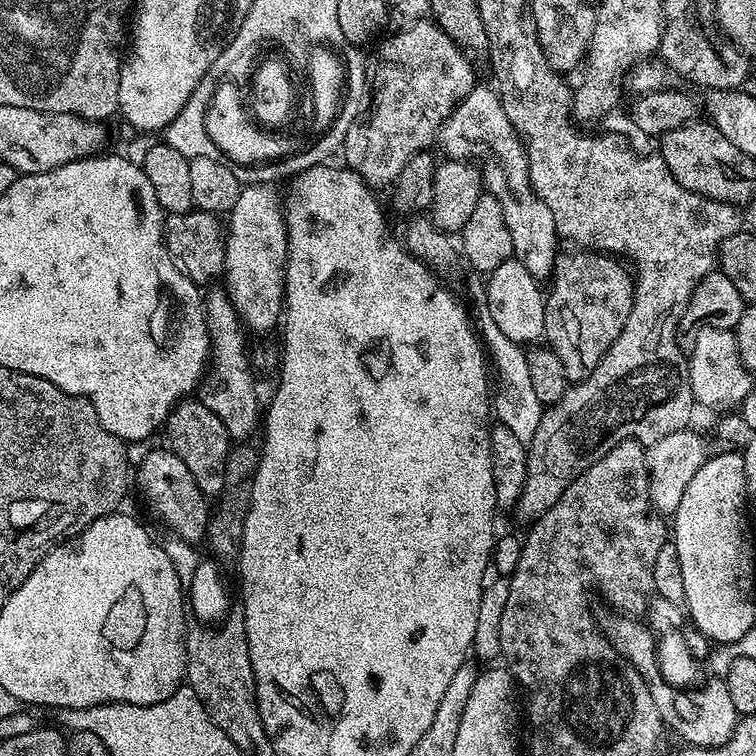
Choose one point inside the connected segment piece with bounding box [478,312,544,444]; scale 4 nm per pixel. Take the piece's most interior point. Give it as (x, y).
(516, 406)

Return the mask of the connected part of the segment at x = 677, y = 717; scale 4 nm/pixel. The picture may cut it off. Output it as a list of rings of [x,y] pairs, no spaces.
[[[618,618],[608,636],[621,656],[642,674],[642,682],[650,690],[650,698],[654,698],[654,706],[658,706],[658,714],[664,719],[665,725],[672,728],[684,739],[685,745],[694,748],[717,748],[727,742],[734,734],[738,723],[738,715],[734,708],[733,699],[730,698],[730,690],[725,681],[720,678],[709,679],[709,684],[695,690],[675,688],[666,682],[659,669],[658,654],[656,653],[657,637],[652,634],[651,627],[642,626],[634,622],[632,618]]]

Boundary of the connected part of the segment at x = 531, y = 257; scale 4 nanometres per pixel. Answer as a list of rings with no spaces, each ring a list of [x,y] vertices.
[[[492,86],[472,88],[464,100],[456,105],[455,110],[444,119],[444,125],[438,133],[438,148],[441,148],[443,155],[448,158],[484,156],[482,184],[487,195],[502,202],[506,226],[512,239],[514,259],[522,262],[522,266],[530,270],[537,282],[547,281],[551,277],[558,255],[558,233],[554,214],[550,214],[550,206],[546,206],[546,202],[542,202],[542,198],[538,198],[538,194],[532,189],[524,143],[520,141],[510,118],[506,118],[506,110],[502,110],[499,91]]]

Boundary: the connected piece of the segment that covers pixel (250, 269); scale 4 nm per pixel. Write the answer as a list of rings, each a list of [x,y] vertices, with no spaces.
[[[245,184],[226,216],[226,243],[224,245],[223,283],[232,300],[232,308],[239,314],[245,329],[264,332],[279,325],[286,307],[284,295],[284,273],[288,267],[288,227],[284,221],[282,192],[271,184]]]

